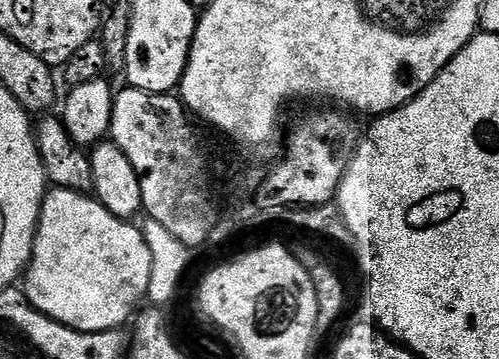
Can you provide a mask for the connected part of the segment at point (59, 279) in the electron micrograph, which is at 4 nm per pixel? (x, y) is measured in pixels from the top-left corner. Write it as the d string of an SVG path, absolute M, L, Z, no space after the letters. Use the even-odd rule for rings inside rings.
M51 187L42 200L42 212L38 215L38 228L34 233L34 253L30 256L29 265L24 273L24 291L31 306L50 320L67 324L78 332L112 332L122 326L118 324L124 323L126 319L129 321L139 311L138 303L147 299L148 282L152 278L152 250L148 250L148 242L142 237L141 227L133 228L130 224L133 223L129 219L113 216L93 195Z

